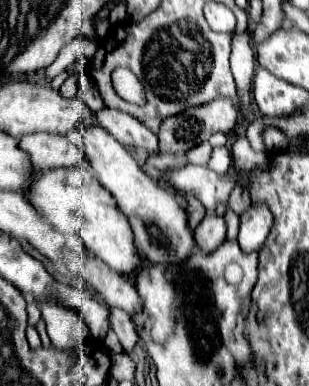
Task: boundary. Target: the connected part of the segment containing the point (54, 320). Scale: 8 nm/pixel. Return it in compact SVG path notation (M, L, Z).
M44 301L40 303L40 311L54 349L76 349L90 335L84 321L80 321L72 309L60 309L60 305Z

